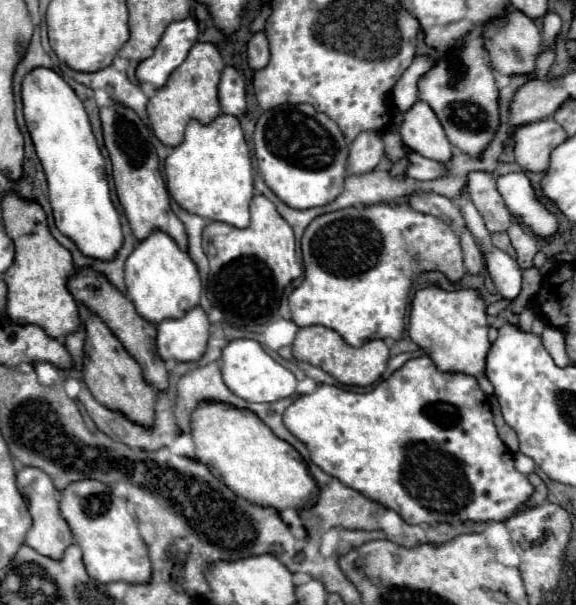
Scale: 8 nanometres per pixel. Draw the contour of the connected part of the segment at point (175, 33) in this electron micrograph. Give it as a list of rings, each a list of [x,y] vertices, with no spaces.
[[[191,16],[169,24],[155,48],[155,54],[137,66],[137,80],[141,84],[151,84],[157,90],[163,88],[171,72],[187,58],[197,36],[197,22]]]

